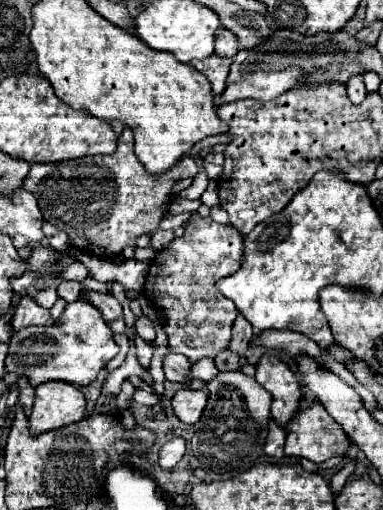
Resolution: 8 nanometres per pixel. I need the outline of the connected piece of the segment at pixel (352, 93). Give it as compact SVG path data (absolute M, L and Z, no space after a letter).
M360 76L350 80L350 86L346 86L346 88L348 88L348 98L352 104L360 104L366 98L366 88L364 88L364 82Z

